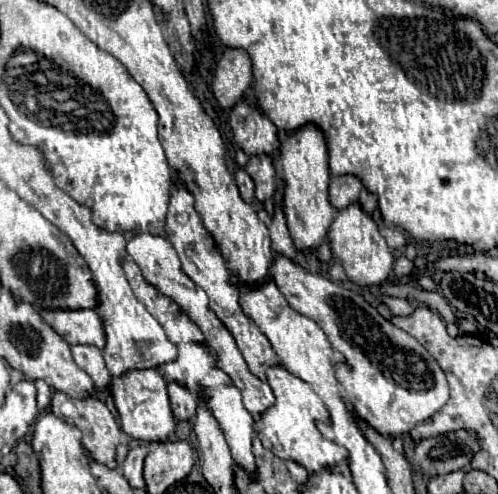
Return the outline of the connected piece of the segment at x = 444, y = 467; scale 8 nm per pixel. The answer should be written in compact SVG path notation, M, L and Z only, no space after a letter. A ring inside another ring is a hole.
M458 429L446 435L422 439L416 445L414 461L428 477L446 475L470 465L472 457L480 451L480 439L476 431Z

